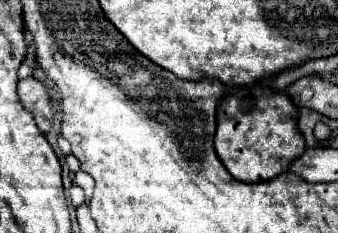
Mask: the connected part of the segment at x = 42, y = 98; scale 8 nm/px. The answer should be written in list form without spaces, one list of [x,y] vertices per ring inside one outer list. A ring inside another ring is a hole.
[[[24,78],[18,82],[18,94],[26,110],[34,114],[34,120],[38,128],[48,134],[50,130],[50,120],[54,120],[54,108],[50,102],[50,92],[48,88],[38,80],[38,78]]]

